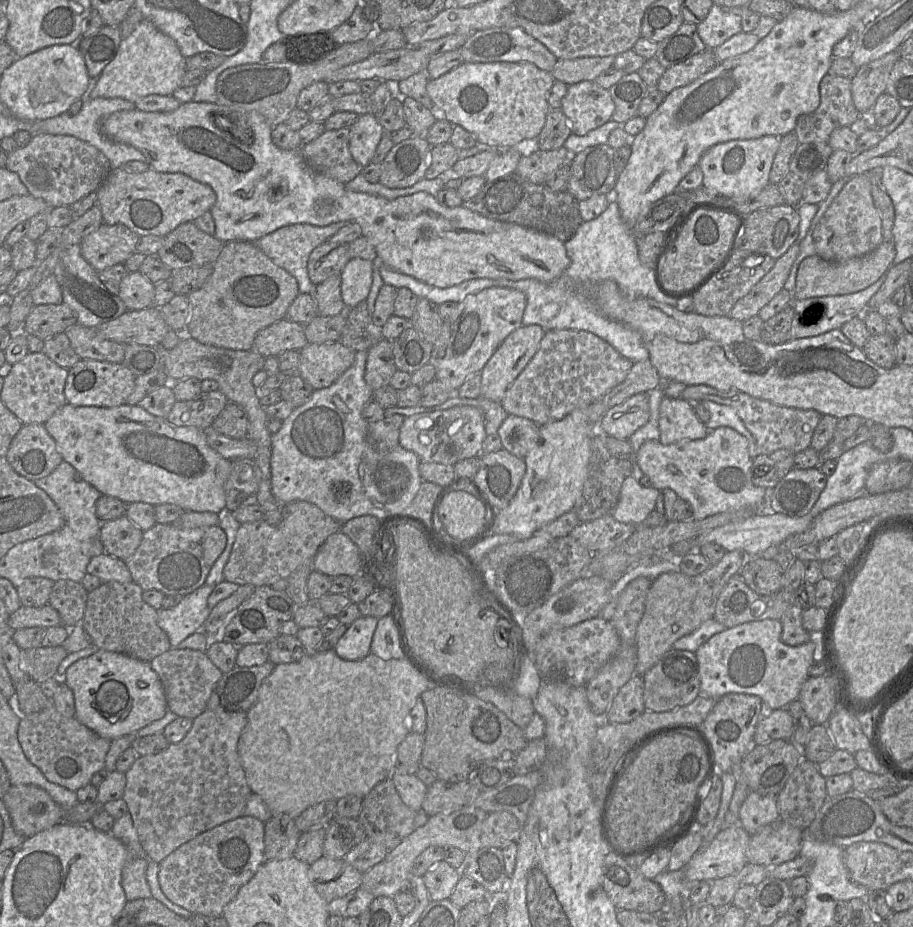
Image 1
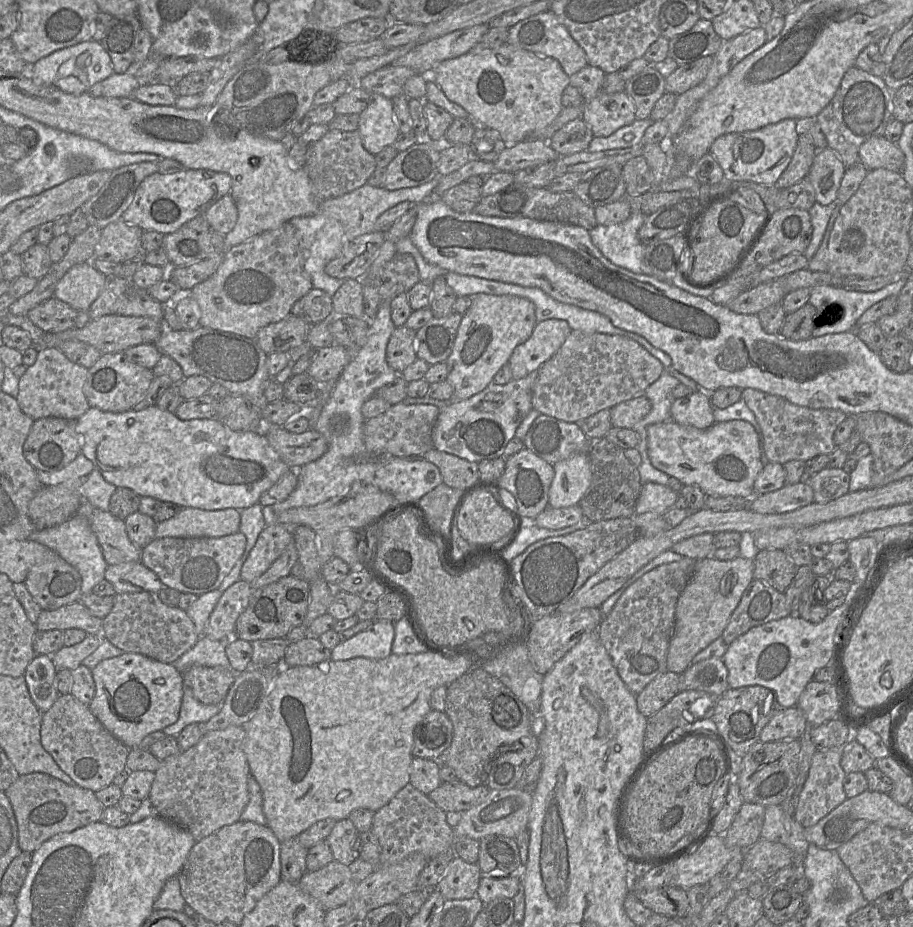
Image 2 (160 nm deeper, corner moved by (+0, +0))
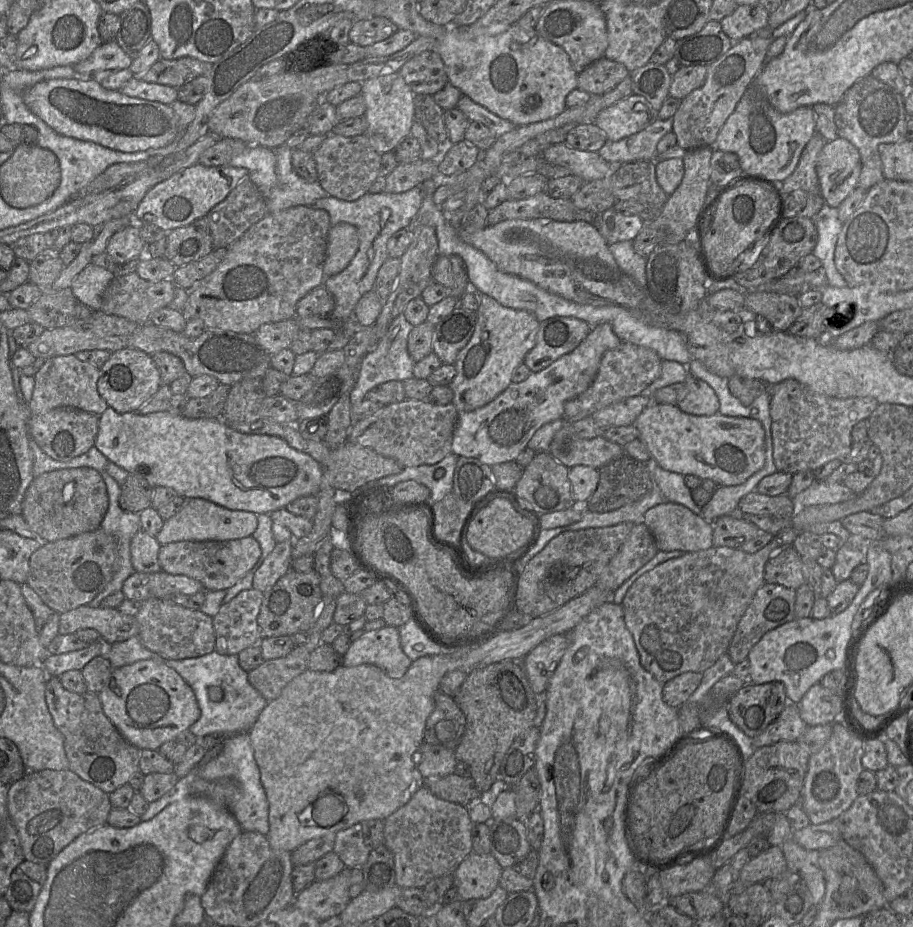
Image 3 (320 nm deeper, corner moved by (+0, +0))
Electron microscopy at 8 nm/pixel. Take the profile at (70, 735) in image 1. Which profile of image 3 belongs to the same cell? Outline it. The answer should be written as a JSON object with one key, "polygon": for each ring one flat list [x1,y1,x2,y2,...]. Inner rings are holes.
{"polygon":[[86,692,83,697,85,710,80,724,74,732,64,737,69,770,109,794,128,783,130,777,140,771,141,749,130,744,105,715,99,693]]}

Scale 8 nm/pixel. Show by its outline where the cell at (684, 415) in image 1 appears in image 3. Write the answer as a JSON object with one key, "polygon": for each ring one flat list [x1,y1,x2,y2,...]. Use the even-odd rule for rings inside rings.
{"polygon":[[690,374,686,378,687,395,678,408,695,416,713,416,718,413,720,403,713,388,705,381]]}

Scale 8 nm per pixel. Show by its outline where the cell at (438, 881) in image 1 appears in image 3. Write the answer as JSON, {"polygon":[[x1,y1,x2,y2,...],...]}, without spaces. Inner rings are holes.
{"polygon":[[471,852,452,873,461,901,484,899,499,886,503,868,490,854]]}

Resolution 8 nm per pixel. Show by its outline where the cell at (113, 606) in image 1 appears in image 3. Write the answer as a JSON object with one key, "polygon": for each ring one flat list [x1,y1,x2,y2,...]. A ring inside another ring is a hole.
{"polygon":[[169,597,144,600,134,615,139,625,138,638,149,650,164,659,179,660,203,656,215,650,213,617,200,609,191,609,176,604]]}

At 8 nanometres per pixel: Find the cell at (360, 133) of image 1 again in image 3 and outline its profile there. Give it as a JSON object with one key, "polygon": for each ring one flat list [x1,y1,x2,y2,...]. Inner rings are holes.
{"polygon":[[398,72,370,78,360,83,361,95,366,105,366,135,380,154,393,151,410,135,414,121,414,93]]}

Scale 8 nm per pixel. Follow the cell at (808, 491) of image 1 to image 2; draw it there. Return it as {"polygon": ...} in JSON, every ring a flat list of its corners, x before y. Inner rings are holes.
{"polygon":[[825,467,820,472,809,477,805,483,813,489,814,503,827,503,849,493,850,474,842,468]]}

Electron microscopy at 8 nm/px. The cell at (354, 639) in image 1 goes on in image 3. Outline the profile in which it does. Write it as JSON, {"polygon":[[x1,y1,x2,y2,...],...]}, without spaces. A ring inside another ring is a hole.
{"polygon":[[388,625,379,630,366,632,353,641,342,661,345,667,375,665,391,678,402,677,411,663,412,660,401,648,398,628]]}

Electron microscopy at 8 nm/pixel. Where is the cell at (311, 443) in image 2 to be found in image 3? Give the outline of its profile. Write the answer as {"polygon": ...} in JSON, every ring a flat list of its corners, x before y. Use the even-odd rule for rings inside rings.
{"polygon":[[405,399,385,405,374,415,354,421,347,441,368,447,376,453,394,459,404,467,433,465,452,453,452,441,459,412,453,403,433,405,426,400]]}

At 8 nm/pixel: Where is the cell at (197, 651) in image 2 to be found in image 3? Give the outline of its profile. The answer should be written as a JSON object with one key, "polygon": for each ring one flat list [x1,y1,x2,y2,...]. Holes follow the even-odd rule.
{"polygon":[[214,650,198,657,164,660,180,674,196,696,201,715,188,730,197,737,217,732,229,735,248,733,268,704,249,682,248,672,239,665,237,655,224,655],[212,687,220,687,223,690,223,699,220,702,214,702,209,698,209,690]]}

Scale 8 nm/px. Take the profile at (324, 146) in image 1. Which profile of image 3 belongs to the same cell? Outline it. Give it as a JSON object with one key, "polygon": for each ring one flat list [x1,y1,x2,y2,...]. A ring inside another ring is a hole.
{"polygon":[[328,134,325,141,313,152,317,182,329,196,354,201,368,193,371,184,380,175,381,154,376,151,366,134,342,136]]}

